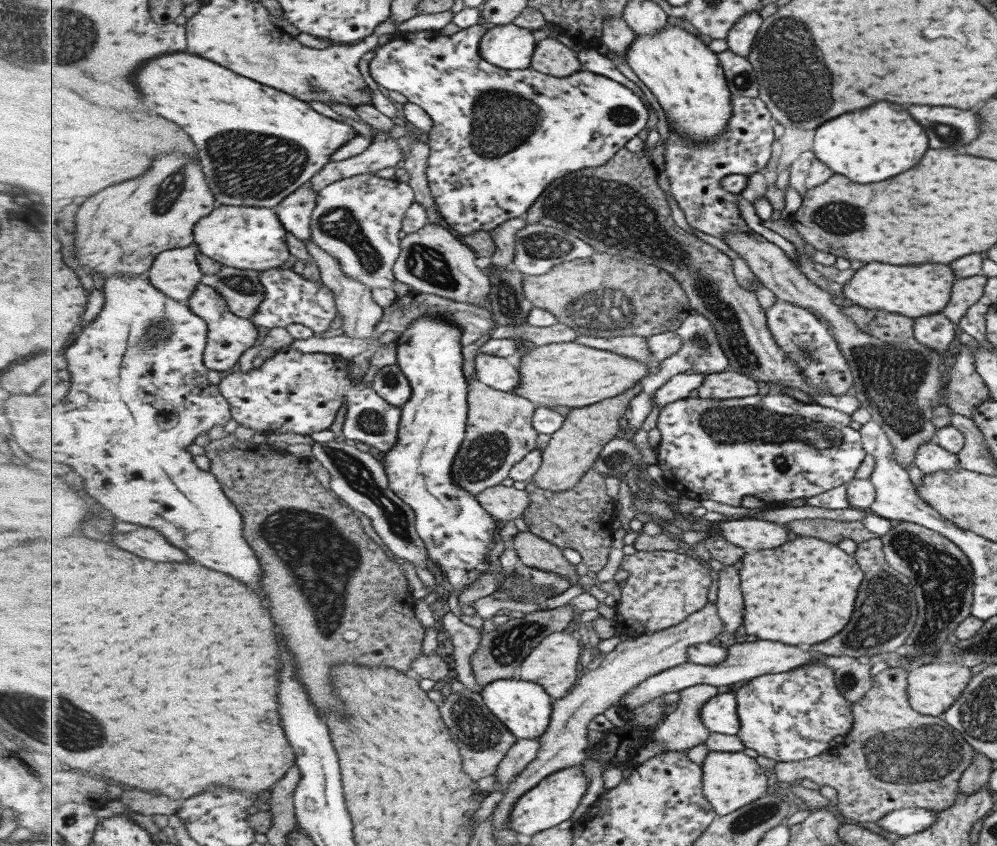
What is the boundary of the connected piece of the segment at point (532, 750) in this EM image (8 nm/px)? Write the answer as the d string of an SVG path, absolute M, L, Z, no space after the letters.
M541 738L518 740L495 774L503 788L527 769L530 762L537 758L541 748Z

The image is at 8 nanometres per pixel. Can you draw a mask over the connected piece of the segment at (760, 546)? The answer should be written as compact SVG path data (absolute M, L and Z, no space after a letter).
M755 518L723 520L720 533L728 542L743 547L747 552L779 548L789 540L789 532L783 524Z

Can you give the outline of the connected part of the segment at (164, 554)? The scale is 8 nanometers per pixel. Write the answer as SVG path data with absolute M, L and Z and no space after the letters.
M118 522L111 534L115 544L121 546L123 550L129 550L141 558L149 558L157 562L185 562L189 558L183 550L169 544L160 530L145 525Z

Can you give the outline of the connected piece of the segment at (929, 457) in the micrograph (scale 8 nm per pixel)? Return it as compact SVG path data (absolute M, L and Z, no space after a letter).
M934 441L925 442L915 450L914 466L923 474L933 474L937 470L959 470L957 455L937 445Z

